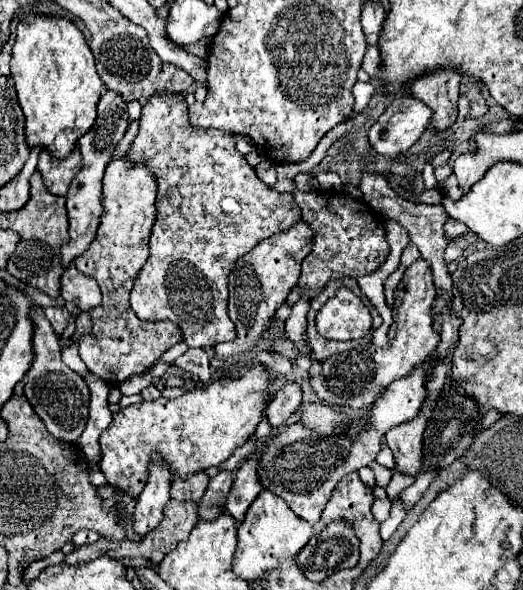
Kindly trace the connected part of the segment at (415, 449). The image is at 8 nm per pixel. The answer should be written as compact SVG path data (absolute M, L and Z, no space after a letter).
M419 414L413 420L395 426L385 436L387 446L395 454L397 470L403 474L415 476L421 472L421 436L423 436L425 424L427 424L427 418Z

